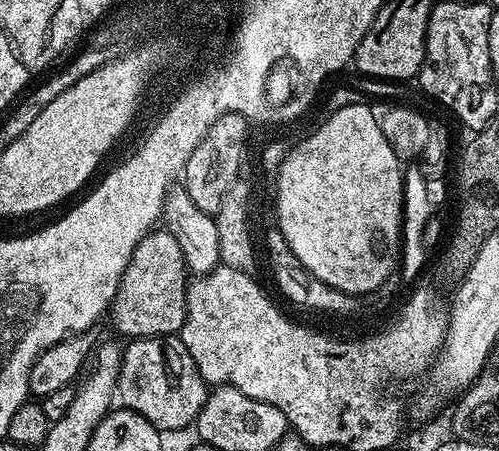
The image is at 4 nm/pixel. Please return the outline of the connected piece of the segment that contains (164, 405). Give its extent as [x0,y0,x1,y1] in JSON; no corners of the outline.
[116,337,210,433]

